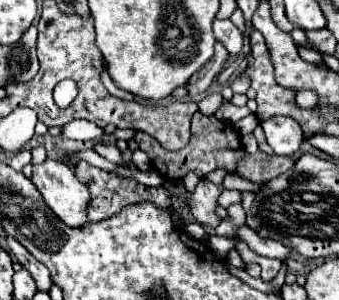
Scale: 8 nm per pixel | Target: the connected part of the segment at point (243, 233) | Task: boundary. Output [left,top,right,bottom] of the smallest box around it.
[237,224,289,260]

